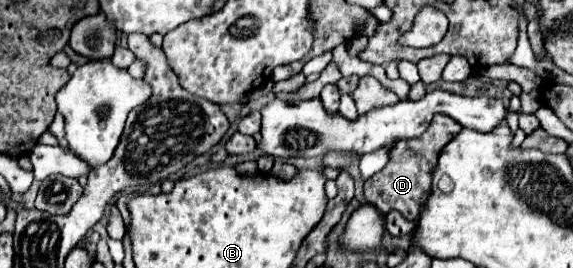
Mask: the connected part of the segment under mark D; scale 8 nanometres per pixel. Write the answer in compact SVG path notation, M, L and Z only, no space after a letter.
M436 114L422 136L412 140L400 140L396 148L390 152L392 156L386 168L366 180L364 184L366 200L374 204L380 212L398 210L406 220L416 220L420 216L420 206L424 206L424 200L428 200L428 190L432 186L432 170L436 166L436 158L440 150L450 142L450 138L456 136L460 130L462 126L456 120L444 114Z

